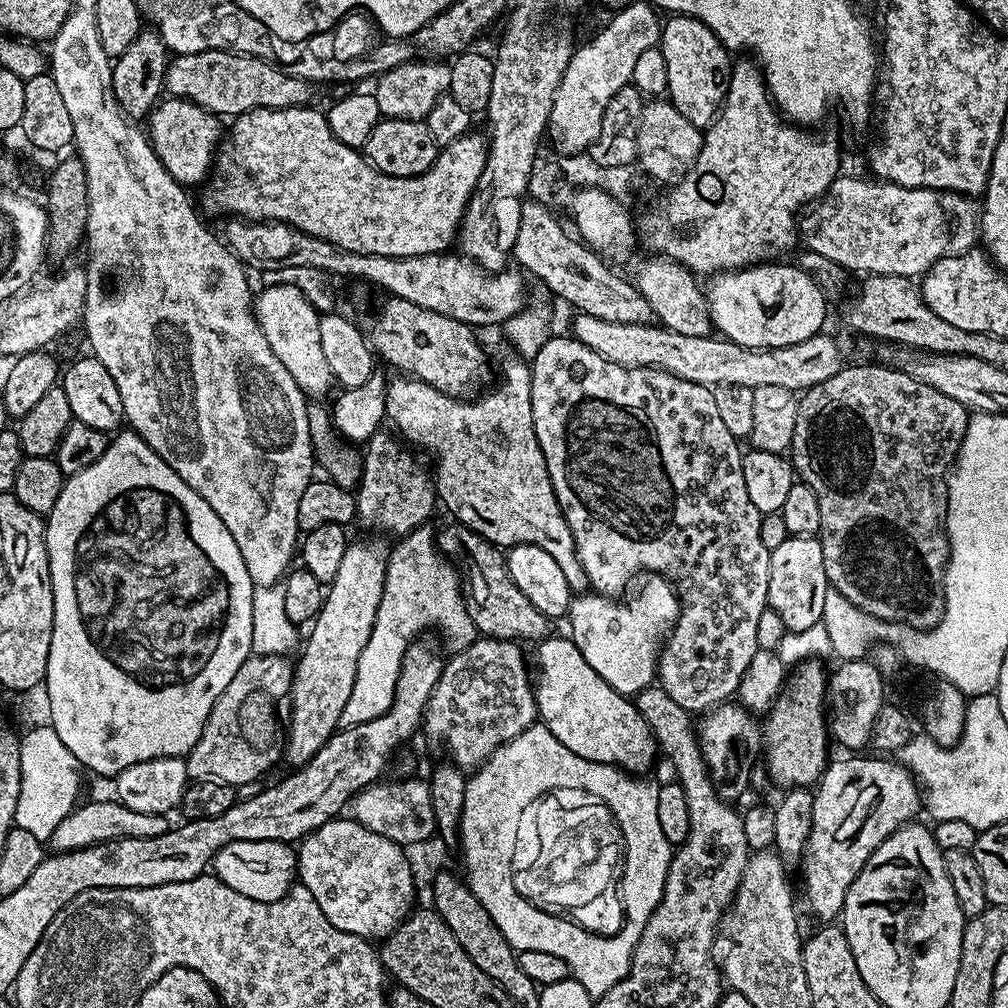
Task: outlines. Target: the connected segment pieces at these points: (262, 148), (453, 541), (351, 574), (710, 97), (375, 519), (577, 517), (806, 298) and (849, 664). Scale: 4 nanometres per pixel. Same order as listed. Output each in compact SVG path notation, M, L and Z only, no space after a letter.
M305 106L302 108L255 108L249 112L235 117L231 121L232 129L227 129L226 139L218 149L218 155L214 160L215 175L207 181L204 192L204 204L212 212L232 212L233 217L243 218L246 221L276 221L288 224L298 231L304 231L308 235L317 236L334 246L341 247L344 251L352 251L354 254L382 254L383 256L425 256L435 252L443 252L453 247L460 231L460 223L468 209L470 198L478 186L478 178L482 178L482 170L486 166L488 157L488 142L483 131L473 130L466 133L462 138L443 145L438 152L438 166L433 166L417 176L410 178L398 178L390 174L382 174L357 149L344 145L331 133L326 115L319 112L316 106Z
M451 523L435 533L436 546L458 569L468 613L477 633L490 640L539 642L545 639L553 631L553 621L542 614L542 610L538 610L538 606L534 606L518 586L514 586L505 553L465 524Z
M356 540L348 545L338 566L338 578L327 585L324 605L307 629L304 653L294 664L292 673L292 714L288 717L286 743L282 756L292 766L310 762L318 750L341 727L342 710L350 702L354 678L358 674L358 658L370 642L374 618L378 612L382 590L386 584L389 545L380 540Z
M672 14L663 21L659 45L662 58L666 58L668 79L667 99L698 129L707 129L716 119L717 112L724 107L728 83L732 77L733 61L727 48L698 18Z
M376 431L363 445L360 482L355 489L356 515L359 523L372 528L389 528L393 537L403 538L429 523L432 511L438 508L438 497L429 469L427 472L407 452L407 447L400 448L401 441L388 432Z
M568 334L549 335L542 350L538 350L536 357L531 360L530 367L532 417L538 446L542 446L546 470L550 470L550 482L554 486L554 494L558 498L562 514L570 526L570 534L576 536L574 546L577 548L576 553L582 562L582 568L586 570L591 591L609 598L620 598L625 595L624 587L628 583L631 585L641 574L664 577L676 590L680 601L680 616L664 647L660 649L659 687L664 688L666 694L670 694L670 698L674 698L674 702L678 702L678 706L682 706L682 710L689 714L704 714L723 705L727 696L737 695L742 674L746 674L746 666L750 666L750 658L754 658L756 649L759 648L758 618L768 608L770 552L763 544L760 533L762 513L756 509L754 502L750 502L750 494L746 491L746 478L742 478L744 458L742 448L739 448L741 445L722 423L718 406L714 403L712 388L707 384L686 382L686 378L678 378L661 368L623 368L602 358L602 354L594 354L590 346L578 342Z
M765 262L711 277L706 299L712 327L723 339L747 348L781 348L817 335L829 305L814 278L795 263Z
M871 659L863 660L846 660L835 665L836 673L830 676L830 704L836 707L836 721L833 719L830 724L830 732L842 747L848 748L844 750L864 750L871 745L872 731L874 730L874 722L878 718L878 714L882 710L882 706L886 702L884 696L884 684L886 677L883 676L877 668L872 664Z

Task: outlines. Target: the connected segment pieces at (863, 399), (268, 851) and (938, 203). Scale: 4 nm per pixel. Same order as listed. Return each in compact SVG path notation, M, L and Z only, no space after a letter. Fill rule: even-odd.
M852 364L841 368L838 374L826 378L817 388L809 388L798 400L798 422L794 422L794 438L790 459L795 472L803 483L818 494L818 507L822 514L818 539L822 546L822 562L826 562L826 578L829 585L838 589L842 598L854 602L866 614L892 624L905 624L908 628L931 630L944 613L944 567L948 565L948 485L946 483L956 462L956 456L966 434L969 409L954 398L946 398L934 386L918 382L899 367L879 368L876 364Z
M278 842L231 843L215 856L212 870L224 885L258 902L272 902L284 897L298 874L295 849Z
M837 176L819 201L799 217L798 232L807 251L838 262L852 274L920 278L934 262L977 247L981 205L973 197L867 179Z

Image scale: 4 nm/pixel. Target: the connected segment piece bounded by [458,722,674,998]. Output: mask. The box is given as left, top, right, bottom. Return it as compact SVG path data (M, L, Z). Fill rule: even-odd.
M537 722L529 726L527 730L524 731L523 734L518 738L518 742L513 742L510 744L503 744L500 748L498 748L488 760L485 760L483 764L480 765L479 769L473 771L471 775L467 777L466 783L464 785L464 805L462 806L462 818L460 819L460 838L458 841L458 849L460 848L460 852L464 855L464 872L463 875L466 877L466 883L470 891L474 894L474 898L478 898L478 902L482 902L482 906L486 906L486 914L490 914L490 918L494 918L494 926L498 926L498 930L502 930L502 938L506 938L506 942L510 942L510 946L516 949L517 953L525 952L526 950L542 950L546 954L554 954L556 958L562 958L562 962L566 962L566 966L568 967L569 973L573 977L576 978L578 982L582 984L589 991L589 994L593 996L593 998L599 998L605 996L608 991L615 986L618 982L622 982L622 978L626 978L626 974L630 970L630 966L632 965L632 955L634 954L634 950L636 949L636 943L638 942L638 938L642 938L642 930L646 930L646 922L650 922L650 914L654 914L654 910L658 906L658 902L662 898L662 894L664 893L664 887L666 886L666 874L668 873L668 867L670 866L670 862L672 861L672 853L674 851L674 846L670 841L666 838L666 834L662 834L662 826L658 823L658 784L657 781L652 780L644 780L648 778L641 778L639 775L633 774L631 772L625 772L622 768L617 768L614 764L603 764L602 762L594 762L593 760L587 760L586 758L582 758L578 754L574 754L574 750L570 750L566 746L562 746L562 742L558 742L558 738L554 738L554 734L550 734L550 730L544 723ZM555 788L577 788L578 790L586 790L590 794L594 794L594 798L598 798L604 803L614 813L616 816L616 821L618 822L618 826L620 827L620 833L624 835L624 867L622 869L622 879L620 881L620 899L624 901L624 924L620 929L615 932L612 936L597 936L595 932L588 932L581 924L575 924L572 920L565 918L563 915L557 914L552 910L545 910L542 908L537 908L536 905L529 902L526 898L522 898L522 894L518 894L518 890L514 886L514 878L512 877L512 859L514 858L514 842L518 838L518 822L522 818L522 814L526 810L526 806L530 806L531 804L536 803L537 800L540 799L541 796L544 795L545 792L553 792Z

